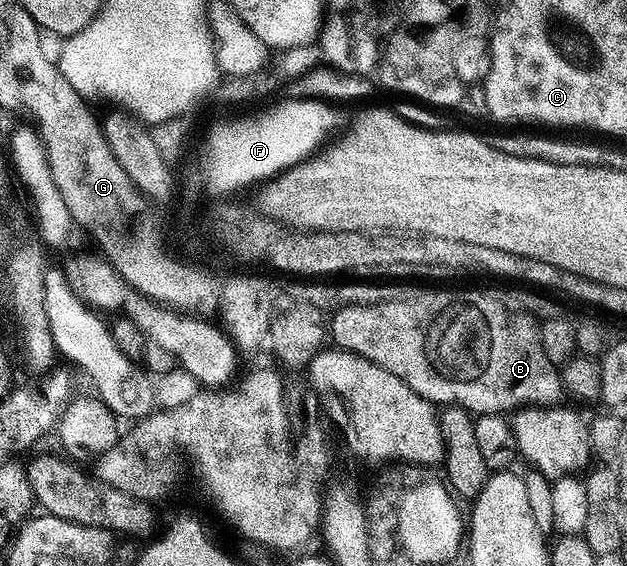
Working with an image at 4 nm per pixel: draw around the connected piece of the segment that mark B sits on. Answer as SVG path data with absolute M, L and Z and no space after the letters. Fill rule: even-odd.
M420 288L413 299L345 307L330 318L329 337L338 348L361 355L385 367L385 371L393 371L417 395L439 407L458 407L472 415L507 415L524 407L555 407L565 397L560 370L541 347L536 318L517 313L507 308L498 296L490 297L475 289Z

